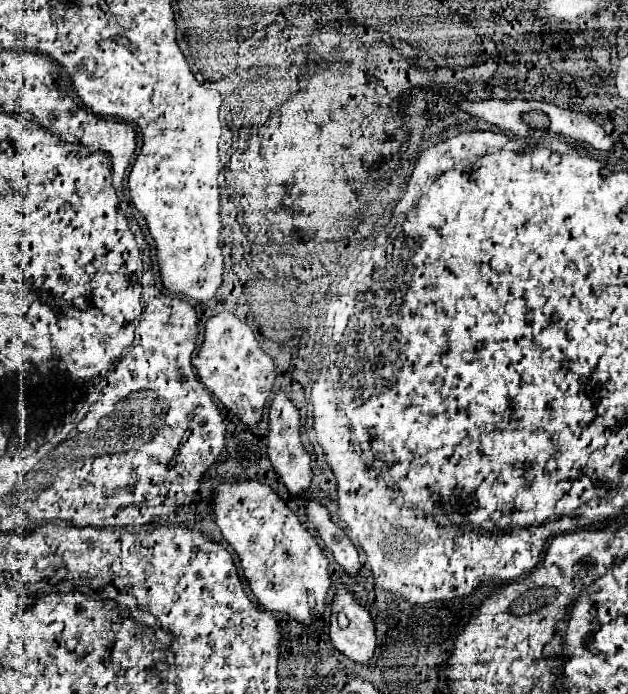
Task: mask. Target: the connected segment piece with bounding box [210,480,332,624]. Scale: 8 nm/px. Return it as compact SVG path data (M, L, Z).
M260 480L222 482L212 494L210 508L222 536L238 552L254 596L266 610L290 614L302 624L322 616L324 598L332 586L328 558L268 484Z

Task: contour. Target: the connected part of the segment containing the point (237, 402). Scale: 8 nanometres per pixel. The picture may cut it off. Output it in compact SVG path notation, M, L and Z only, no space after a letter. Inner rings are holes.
M218 312L210 316L206 320L204 342L196 358L192 358L192 366L196 368L204 386L228 410L232 410L248 426L256 426L256 422L262 418L262 410L272 390L276 370L274 370L272 358L262 352L248 324L240 322L230 312Z

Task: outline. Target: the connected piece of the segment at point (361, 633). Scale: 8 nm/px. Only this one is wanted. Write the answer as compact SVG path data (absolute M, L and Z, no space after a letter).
M338 584L330 604L332 644L354 662L366 664L376 648L374 620L346 584Z

